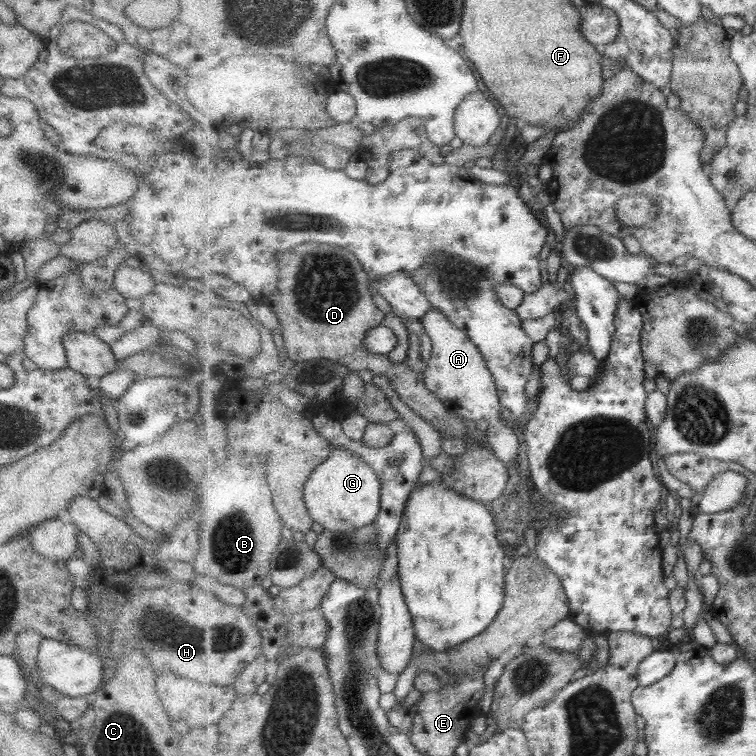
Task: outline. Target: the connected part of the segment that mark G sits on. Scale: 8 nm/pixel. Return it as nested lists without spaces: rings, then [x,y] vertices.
[[[336,447],[306,482],[304,499],[315,522],[326,531],[353,533],[376,522],[382,509],[382,482],[361,455]]]

